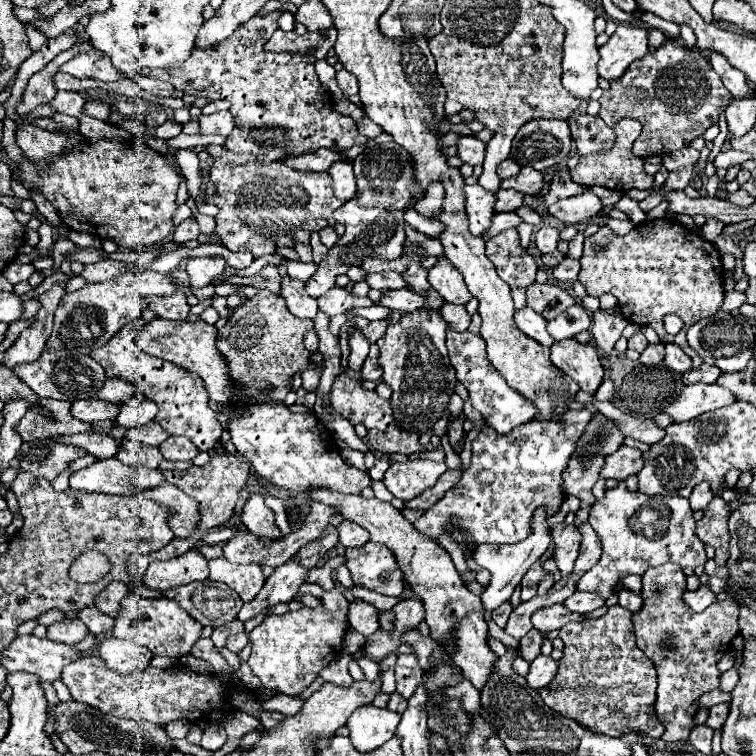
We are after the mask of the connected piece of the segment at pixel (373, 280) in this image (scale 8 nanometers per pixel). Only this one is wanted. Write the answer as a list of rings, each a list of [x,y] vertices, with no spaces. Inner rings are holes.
[[[386,270],[386,272],[376,272],[376,274],[368,274],[366,278],[368,286],[370,288],[408,288],[404,276],[400,272],[394,272],[394,270]]]

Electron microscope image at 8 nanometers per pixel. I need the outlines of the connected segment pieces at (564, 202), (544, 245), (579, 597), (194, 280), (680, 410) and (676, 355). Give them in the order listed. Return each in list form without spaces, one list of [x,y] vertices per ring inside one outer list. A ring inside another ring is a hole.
[[[592,192],[562,198],[562,200],[554,202],[552,206],[548,206],[548,212],[564,224],[580,224],[580,222],[592,218],[594,214],[598,214],[600,210],[602,210],[602,202]]]
[[[542,226],[538,232],[536,232],[536,246],[542,254],[548,254],[548,252],[554,252],[556,250],[556,244],[558,244],[558,230],[552,228],[552,226]]]
[[[574,592],[574,596],[570,596],[570,600],[566,600],[564,604],[568,610],[578,612],[578,614],[586,614],[592,612],[600,606],[604,606],[604,600],[596,594],[588,594],[588,592]]]
[[[222,256],[212,258],[192,258],[186,266],[186,272],[190,274],[190,284],[194,288],[204,288],[214,278],[218,278],[226,268],[226,260]]]
[[[694,384],[686,386],[662,412],[668,414],[674,422],[686,422],[732,402],[734,396],[730,390],[718,388],[716,384]]]
[[[666,344],[664,364],[676,372],[686,372],[692,368],[692,360],[676,344]]]

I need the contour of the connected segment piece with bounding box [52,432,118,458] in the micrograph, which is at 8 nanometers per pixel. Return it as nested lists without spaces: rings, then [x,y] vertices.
[[[87,432],[71,436],[60,435],[52,439],[58,443],[80,446],[96,458],[112,458],[112,456],[116,456],[116,450],[118,450],[116,440],[110,434],[104,434],[104,432]]]

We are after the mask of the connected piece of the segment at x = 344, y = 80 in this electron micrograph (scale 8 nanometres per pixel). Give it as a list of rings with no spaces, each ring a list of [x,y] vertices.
[[[340,70],[336,74],[336,78],[338,78],[338,86],[342,88],[342,92],[346,96],[354,96],[356,94],[356,78],[348,70]]]

